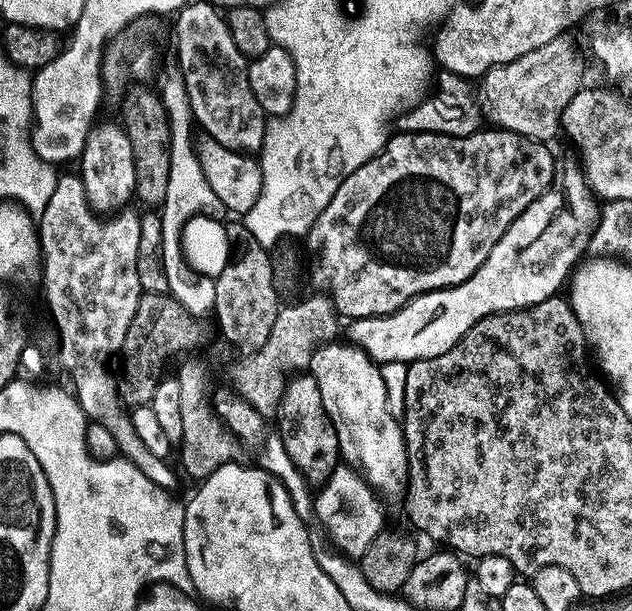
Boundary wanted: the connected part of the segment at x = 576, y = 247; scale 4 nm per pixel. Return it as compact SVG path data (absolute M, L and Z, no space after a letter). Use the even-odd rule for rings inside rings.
M567 162L564 166L562 163L558 167L557 186L563 189L563 194L558 194L558 189L555 188L548 190L546 194L540 196L538 205L525 208L525 212L521 216L517 216L517 220L513 220L510 233L512 235L519 234L524 230L528 234L527 242L525 239L519 238L512 246L507 246L509 244L507 238L497 240L493 257L487 258L485 264L481 264L481 268L477 268L477 272L473 272L473 276L469 276L469 280L456 286L447 286L443 290L430 290L427 294L419 294L412 302L406 302L401 309L395 310L391 314L380 314L377 318L357 318L348 321L345 326L346 341L365 351L371 357L371 361L376 364L410 364L419 358L432 358L441 356L441 352L449 352L449 348L453 348L453 344L461 341L465 332L469 328L473 328L473 324L477 324L485 316L504 314L507 310L523 310L532 300L544 297L545 290L539 282L544 282L547 286L553 285L555 278L551 274L555 274L559 270L559 266L555 262L572 261L571 263L574 263L586 255L583 253L586 252L587 245L589 247L592 245L595 229L599 227L601 217L600 203L589 182L586 180L575 182L573 163ZM550 214L551 222L543 222Z

